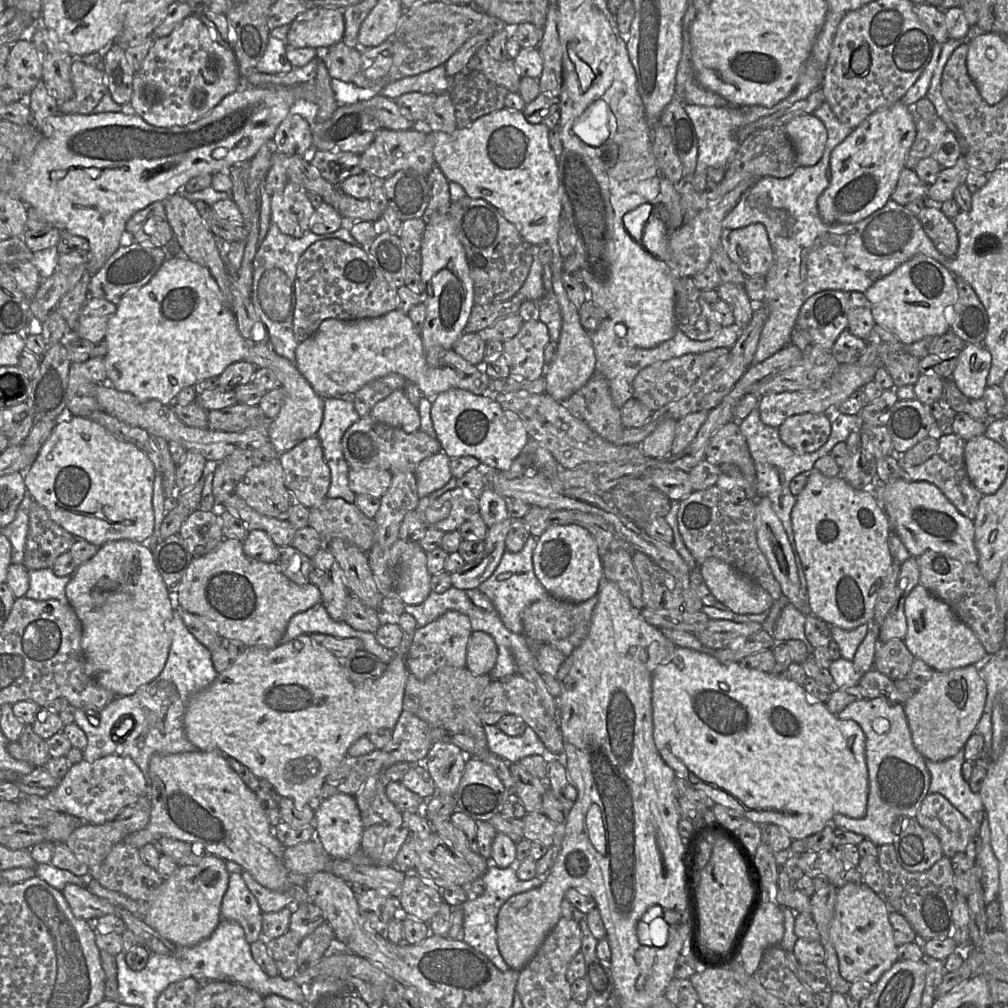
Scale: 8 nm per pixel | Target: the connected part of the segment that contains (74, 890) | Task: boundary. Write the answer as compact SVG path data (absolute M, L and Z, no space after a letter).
M67 884L61 893L73 914L87 922L94 923L102 916L116 914L116 905L105 898L94 895L86 887Z

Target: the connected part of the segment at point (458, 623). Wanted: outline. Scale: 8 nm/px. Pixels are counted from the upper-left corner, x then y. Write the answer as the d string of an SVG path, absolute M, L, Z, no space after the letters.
M447 611L426 626L418 627L410 635L406 656L408 671L417 679L425 680L446 666L466 667L466 649L471 633L468 616L457 611Z

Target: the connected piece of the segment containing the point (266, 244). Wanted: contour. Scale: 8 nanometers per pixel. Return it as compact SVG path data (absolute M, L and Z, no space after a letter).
M273 221L268 233L260 245L255 259L253 271L252 302L262 323L265 325L270 344L280 356L295 364L295 351L300 343L294 334L293 319L296 305L296 275L297 265L302 254L309 246L318 240L327 238L341 239L349 244L359 244L351 235L350 230L341 227L336 232L315 234L309 230L302 237L295 238L281 232Z

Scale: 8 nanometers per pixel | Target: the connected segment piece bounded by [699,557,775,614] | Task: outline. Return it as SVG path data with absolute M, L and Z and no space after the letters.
M717 558L706 559L699 570L713 596L734 613L760 614L775 602L757 582Z

